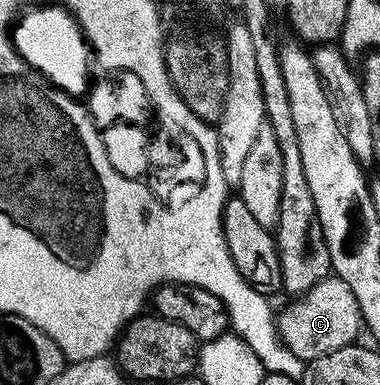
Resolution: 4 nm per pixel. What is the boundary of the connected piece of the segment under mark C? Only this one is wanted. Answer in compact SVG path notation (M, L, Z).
M334 273L317 281L313 289L305 294L292 298L291 304L277 315L277 326L282 343L287 346L293 357L303 360L304 364L312 363L317 357L325 357L325 353L333 353L333 349L350 347L356 342L359 330L364 330L363 314L357 305L357 297L353 297L353 289L345 285Z

